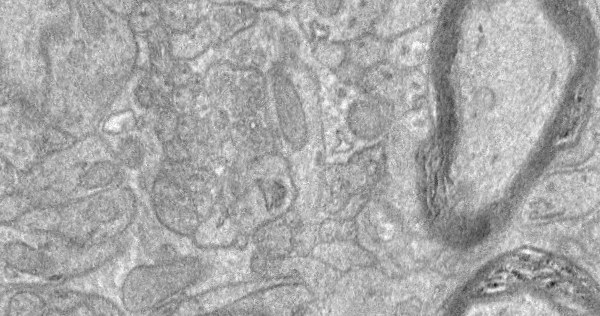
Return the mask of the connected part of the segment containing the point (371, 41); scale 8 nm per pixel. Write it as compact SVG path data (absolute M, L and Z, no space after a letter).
M367 32L346 44L347 60L366 70L384 61L387 42Z

